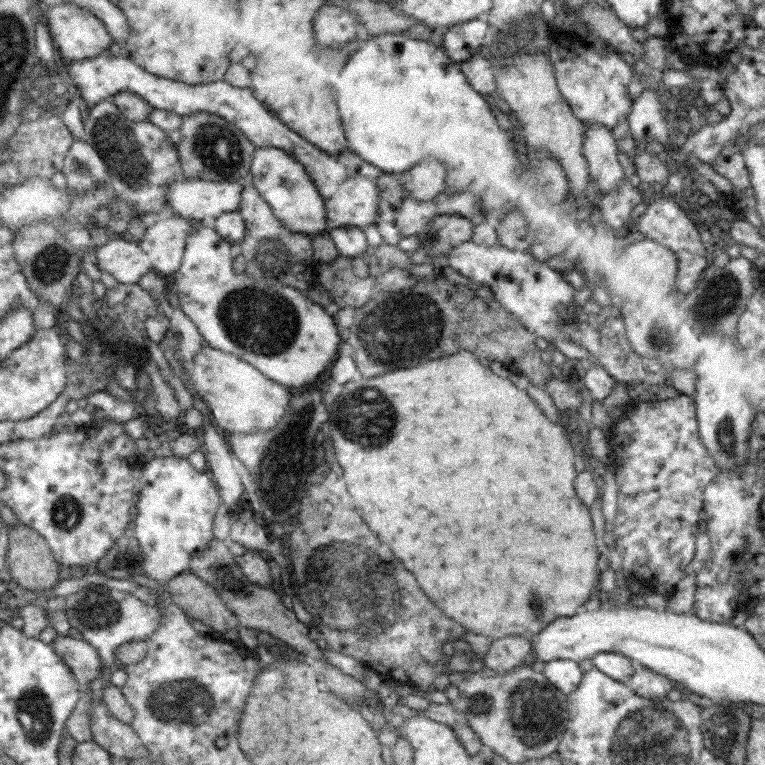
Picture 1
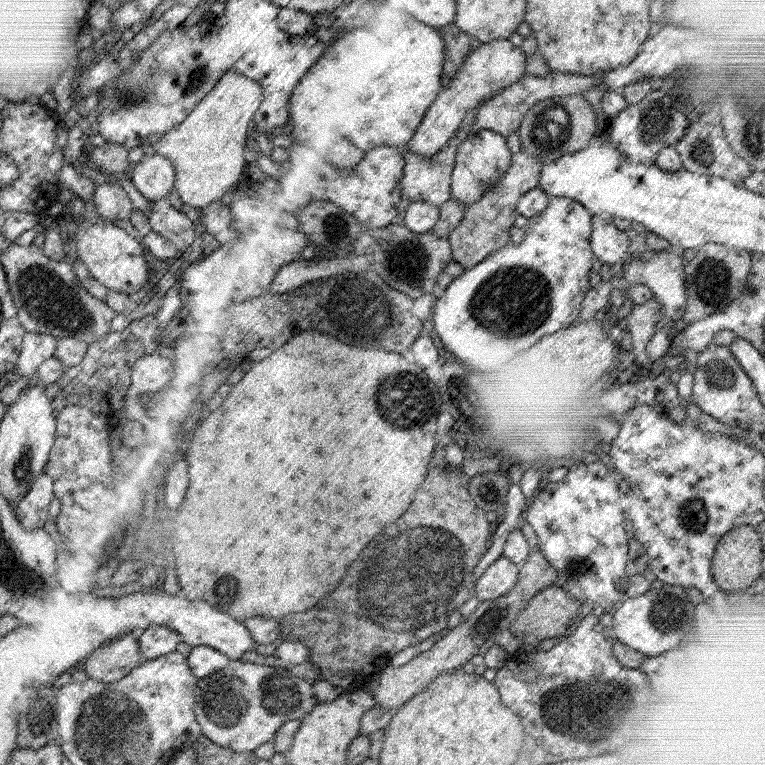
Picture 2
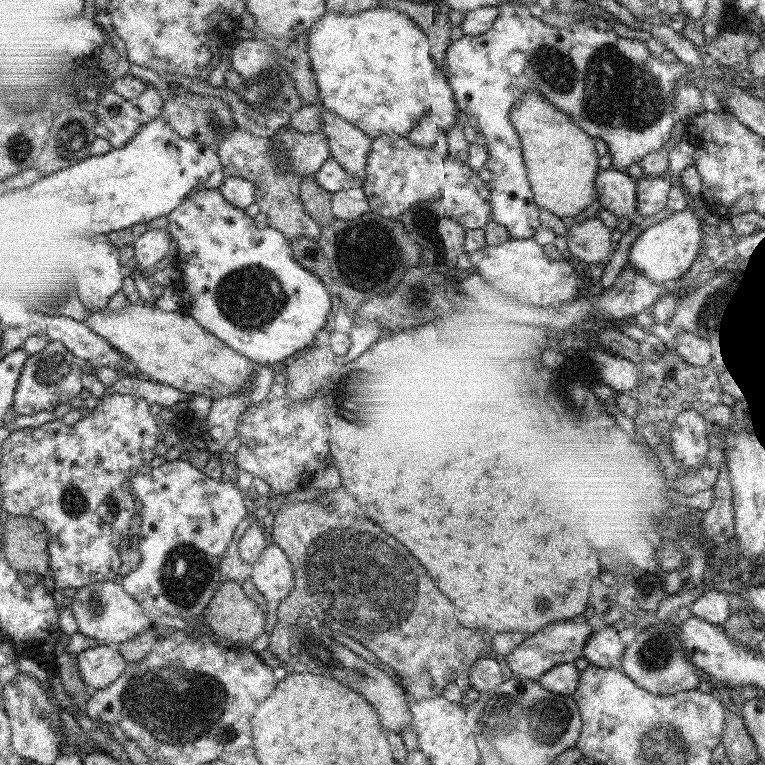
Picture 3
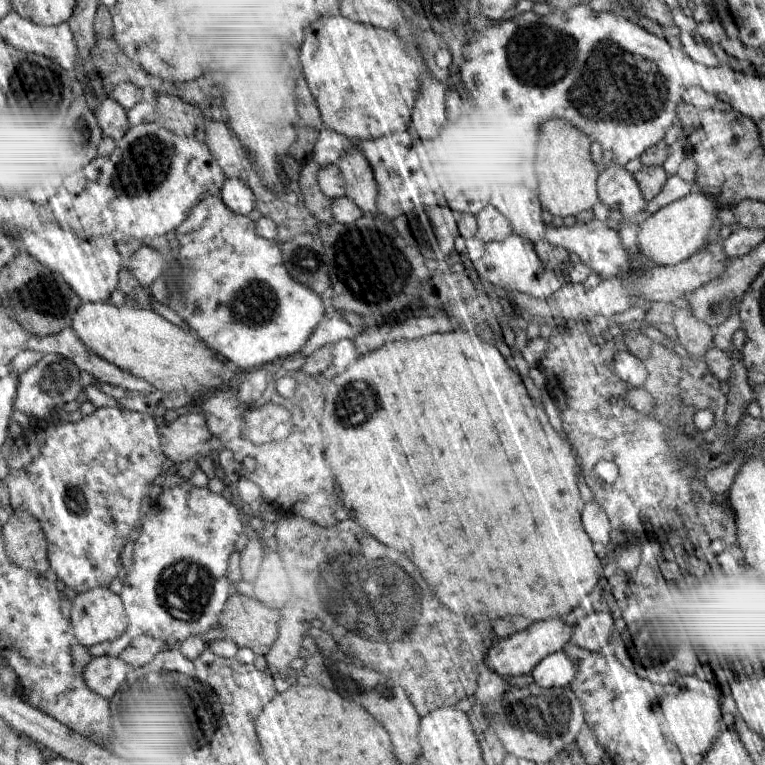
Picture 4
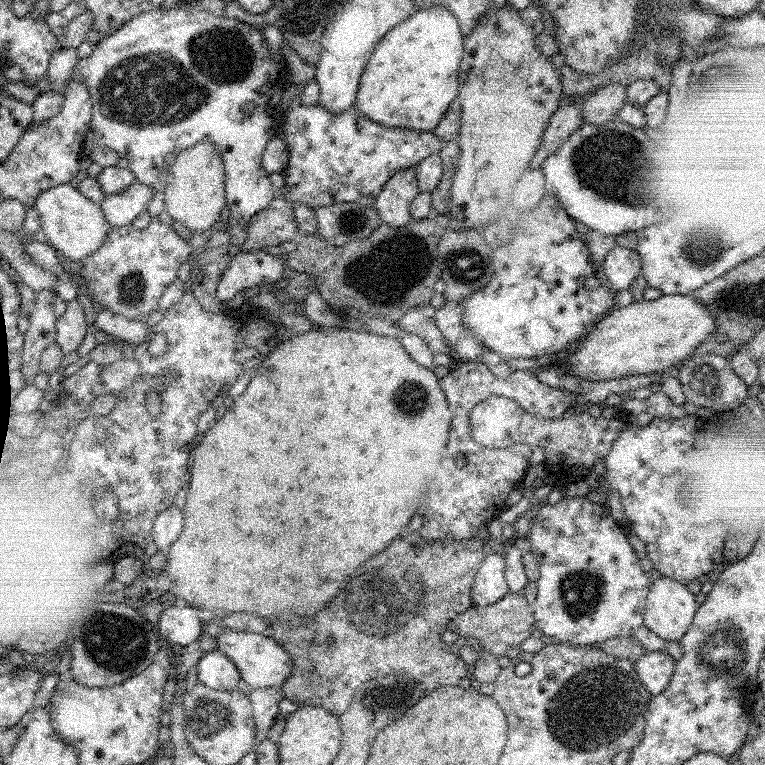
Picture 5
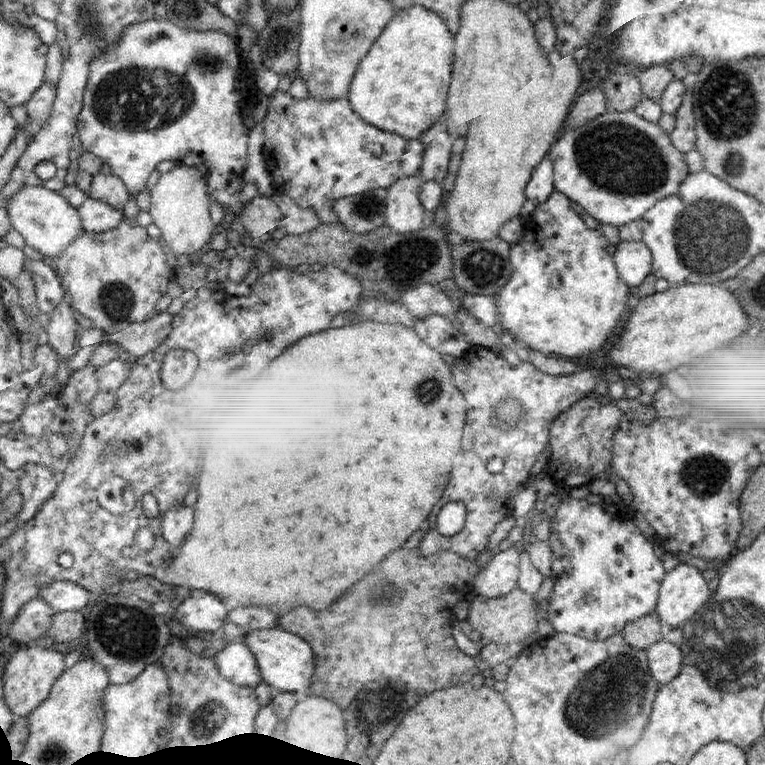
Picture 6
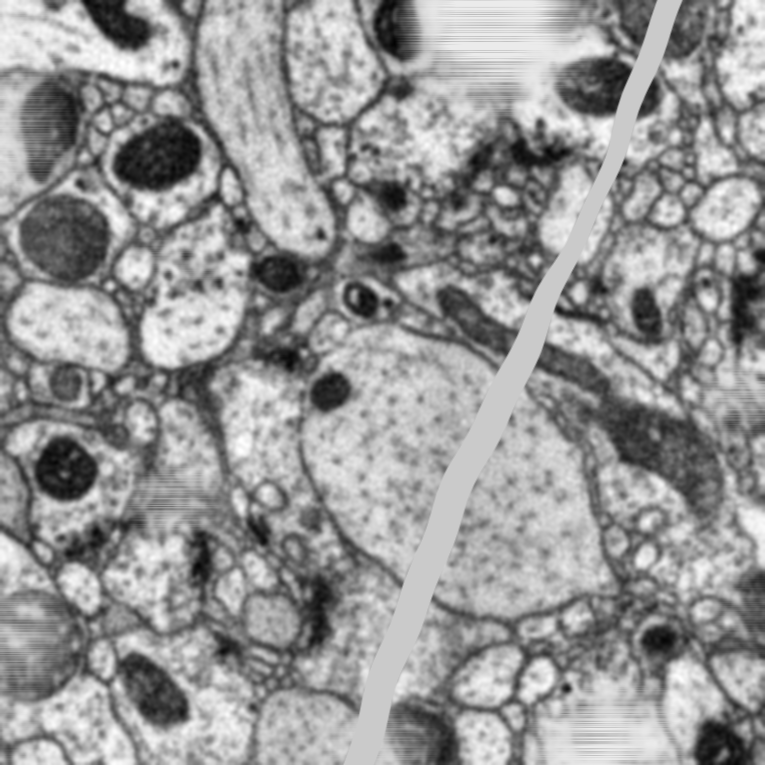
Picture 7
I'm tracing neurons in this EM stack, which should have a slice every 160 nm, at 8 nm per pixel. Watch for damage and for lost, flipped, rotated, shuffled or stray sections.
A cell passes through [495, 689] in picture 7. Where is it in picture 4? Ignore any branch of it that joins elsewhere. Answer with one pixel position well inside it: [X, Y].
[516, 656]

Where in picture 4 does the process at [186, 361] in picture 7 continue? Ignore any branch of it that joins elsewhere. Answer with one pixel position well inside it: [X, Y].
[230, 287]

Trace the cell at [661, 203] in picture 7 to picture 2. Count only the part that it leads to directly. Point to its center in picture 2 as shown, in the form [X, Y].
[155, 178]

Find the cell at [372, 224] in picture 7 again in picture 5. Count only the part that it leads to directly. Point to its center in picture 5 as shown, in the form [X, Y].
[394, 206]

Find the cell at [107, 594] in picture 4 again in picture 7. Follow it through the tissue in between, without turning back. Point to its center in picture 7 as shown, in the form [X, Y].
[77, 584]

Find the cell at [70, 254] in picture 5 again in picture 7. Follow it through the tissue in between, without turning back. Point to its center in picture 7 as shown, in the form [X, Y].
[725, 208]

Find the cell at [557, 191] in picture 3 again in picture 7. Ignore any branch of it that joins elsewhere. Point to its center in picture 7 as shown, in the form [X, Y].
[573, 204]

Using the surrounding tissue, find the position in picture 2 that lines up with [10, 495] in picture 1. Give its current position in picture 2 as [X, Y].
[747, 505]

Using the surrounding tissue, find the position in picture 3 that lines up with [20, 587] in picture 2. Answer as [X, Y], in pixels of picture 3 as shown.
[741, 590]

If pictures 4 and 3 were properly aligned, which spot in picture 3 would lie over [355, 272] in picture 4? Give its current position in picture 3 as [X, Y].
[354, 262]

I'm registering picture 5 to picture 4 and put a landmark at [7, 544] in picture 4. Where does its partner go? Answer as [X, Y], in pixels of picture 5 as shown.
[757, 544]

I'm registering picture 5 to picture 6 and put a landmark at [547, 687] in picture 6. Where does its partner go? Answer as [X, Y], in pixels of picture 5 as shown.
[535, 693]

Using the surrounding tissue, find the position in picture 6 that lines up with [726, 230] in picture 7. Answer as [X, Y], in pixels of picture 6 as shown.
[29, 235]

